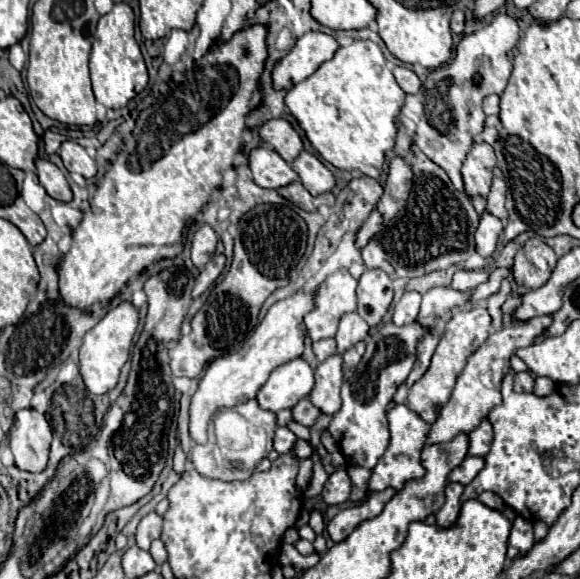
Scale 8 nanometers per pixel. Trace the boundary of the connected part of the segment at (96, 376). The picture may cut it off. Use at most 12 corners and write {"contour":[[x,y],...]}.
{"contour":[[120,302],[80,348],[92,394],[118,384],[138,328],[138,308]]}

